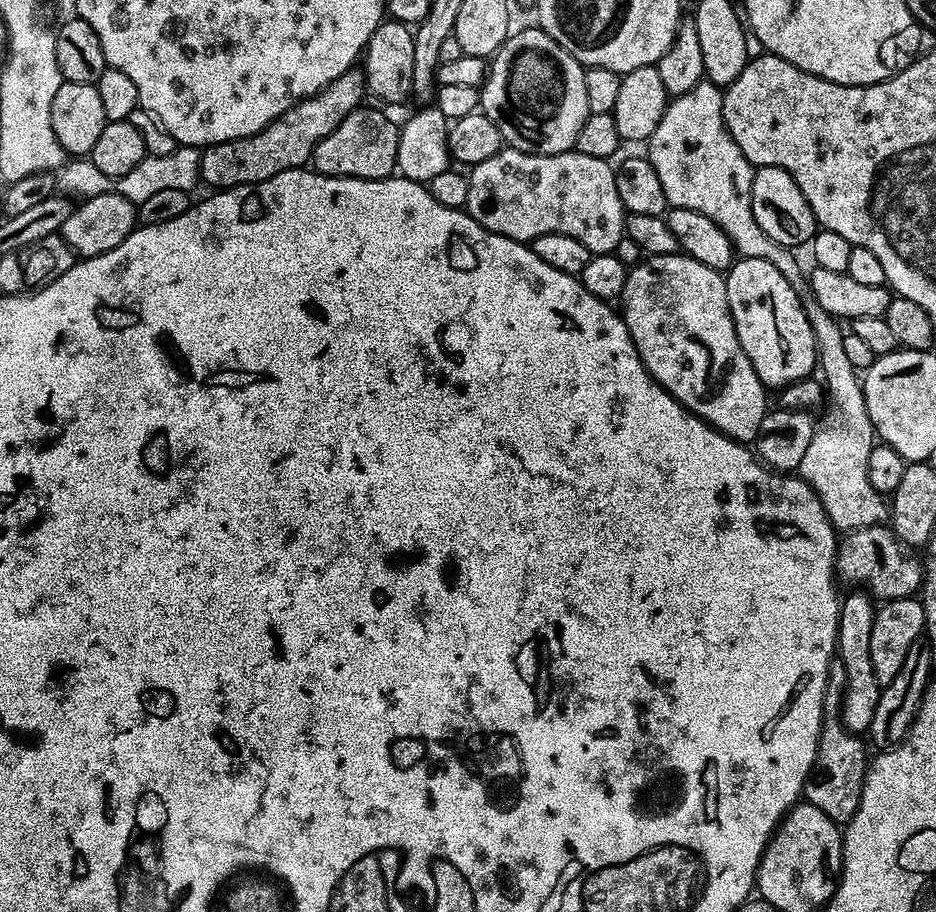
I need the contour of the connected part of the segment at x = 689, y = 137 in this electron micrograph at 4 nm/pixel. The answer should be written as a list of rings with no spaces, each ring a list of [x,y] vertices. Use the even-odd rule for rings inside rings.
[[[709,80],[701,81],[686,94],[673,97],[654,134],[647,140],[646,158],[658,173],[671,207],[698,210],[706,214],[731,238],[735,251],[742,258],[762,258],[777,267],[786,282],[790,282],[814,330],[818,368],[821,373],[824,371],[822,383],[829,407],[824,424],[822,420],[814,438],[810,438],[810,446],[802,458],[798,475],[818,494],[833,528],[855,530],[884,524],[890,516],[890,504],[885,493],[870,486],[870,474],[866,474],[868,449],[873,443],[874,433],[870,414],[866,410],[864,385],[857,369],[852,368],[846,359],[846,350],[842,346],[845,329],[840,329],[843,327],[835,316],[826,314],[826,310],[818,306],[807,273],[803,272],[796,254],[774,242],[758,226],[752,206],[755,169],[742,150],[738,149],[725,126],[722,100],[723,89]]]

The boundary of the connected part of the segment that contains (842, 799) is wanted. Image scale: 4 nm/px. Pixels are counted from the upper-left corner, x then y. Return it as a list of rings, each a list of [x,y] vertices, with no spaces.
[[[838,658],[828,661],[828,681],[824,690],[824,721],[820,727],[820,745],[816,751],[816,767],[804,784],[803,799],[809,804],[818,806],[831,820],[844,826],[856,813],[860,801],[860,792],[864,788],[864,773],[866,771],[866,756],[860,745],[861,737],[845,728],[840,721],[839,703],[844,699],[846,674],[842,662]]]

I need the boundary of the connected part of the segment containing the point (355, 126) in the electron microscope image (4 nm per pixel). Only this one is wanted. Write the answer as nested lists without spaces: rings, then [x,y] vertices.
[[[355,108],[312,152],[311,167],[323,176],[349,176],[359,180],[381,180],[396,172],[400,128],[376,108]]]

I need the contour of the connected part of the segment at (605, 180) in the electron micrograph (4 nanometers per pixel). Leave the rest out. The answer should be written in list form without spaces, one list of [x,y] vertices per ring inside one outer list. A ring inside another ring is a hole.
[[[501,147],[498,154],[486,158],[486,162],[471,165],[467,173],[468,203],[466,211],[486,230],[502,234],[511,240],[531,242],[542,234],[566,234],[578,238],[582,246],[593,254],[615,253],[618,242],[624,237],[626,213],[622,198],[618,198],[616,169],[608,160],[590,158],[575,150],[559,152],[550,158],[517,148]]]

